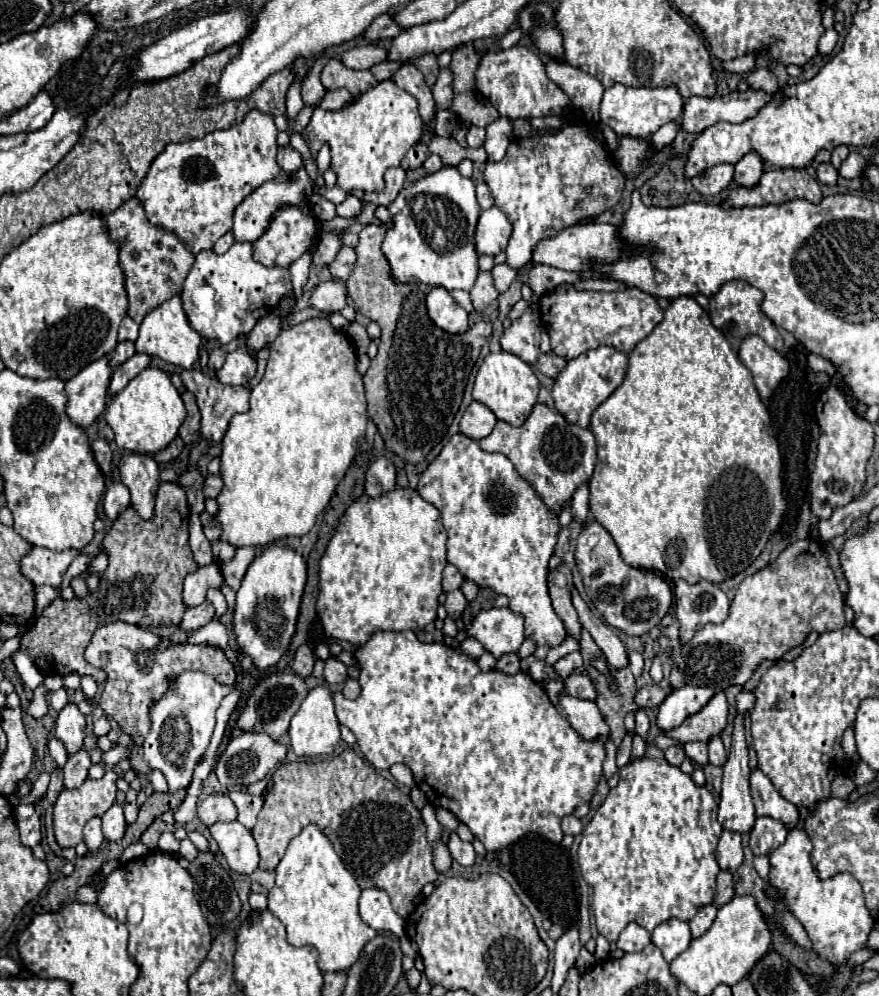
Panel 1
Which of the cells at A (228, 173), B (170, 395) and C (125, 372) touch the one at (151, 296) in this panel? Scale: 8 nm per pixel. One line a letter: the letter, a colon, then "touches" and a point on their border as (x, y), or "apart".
A: touches (164, 227)
B: apart
C: apart

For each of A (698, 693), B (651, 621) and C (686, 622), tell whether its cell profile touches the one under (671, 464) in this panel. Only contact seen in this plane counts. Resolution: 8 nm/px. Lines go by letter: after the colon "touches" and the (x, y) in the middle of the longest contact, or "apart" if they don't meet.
A: apart
B: touches (621, 554)
C: touches (697, 582)

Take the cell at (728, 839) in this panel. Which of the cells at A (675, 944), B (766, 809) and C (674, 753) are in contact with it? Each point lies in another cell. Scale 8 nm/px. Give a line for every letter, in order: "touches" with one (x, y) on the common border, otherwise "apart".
A: apart
B: apart
C: apart

